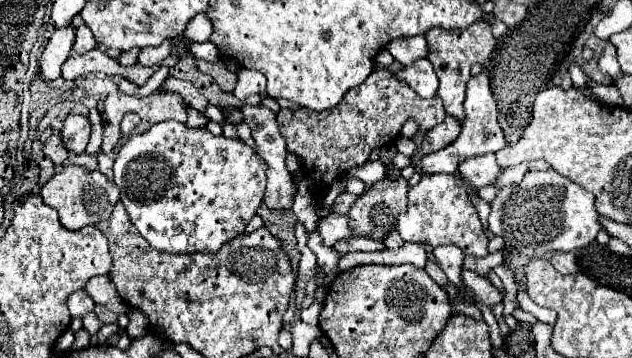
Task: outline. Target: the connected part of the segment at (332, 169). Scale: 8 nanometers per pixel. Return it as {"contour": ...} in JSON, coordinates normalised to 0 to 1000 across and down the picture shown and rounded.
{"contour":[[[600,190],[600,196],[587,201],[574,235],[568,235],[565,246],[555,246],[543,268],[543,285],[533,291],[530,302],[521,302],[521,307],[511,307],[511,313],[495,313],[495,307],[486,307],[486,302],[441,307],[438,341],[441,341],[441,369],[454,391],[454,425],[467,430],[476,447],[476,480],[495,508],[495,542],[505,547],[502,559],[508,564],[511,547],[524,531],[524,520],[533,503],[540,503],[555,469],[574,464],[581,453],[584,425],[593,413],[603,413],[609,402],[617,402],[625,385],[631,385],[634,358],[638,358],[638,346],[641,346],[641,335],[647,332],[647,324],[657,330],[663,349],[663,369],[676,366],[695,341],[701,341],[704,302],[695,268],[682,277],[666,274],[666,268],[660,268],[660,257],[653,257],[647,246],[647,235],[638,235],[631,218],[625,218],[625,207],[619,196]]]}

